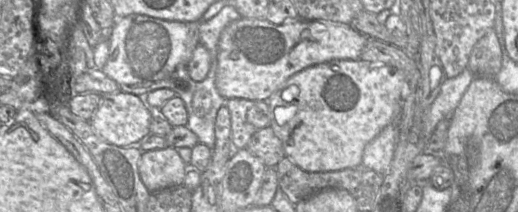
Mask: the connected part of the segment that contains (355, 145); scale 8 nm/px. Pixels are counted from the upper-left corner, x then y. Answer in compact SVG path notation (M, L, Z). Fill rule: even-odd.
M332 60L307 67L288 78L266 100L270 127L281 140L285 156L306 172L339 171L362 164L366 145L384 127L398 120L406 99L406 78L399 69L382 64L358 60ZM289 86L299 89L298 98L291 103L283 101L281 94Z

